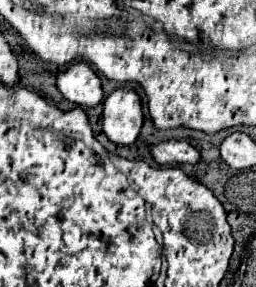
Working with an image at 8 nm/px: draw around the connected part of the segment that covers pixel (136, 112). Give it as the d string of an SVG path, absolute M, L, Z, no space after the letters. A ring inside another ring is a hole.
M116 89L104 99L104 133L118 145L130 145L138 139L144 125L142 99L134 89Z

